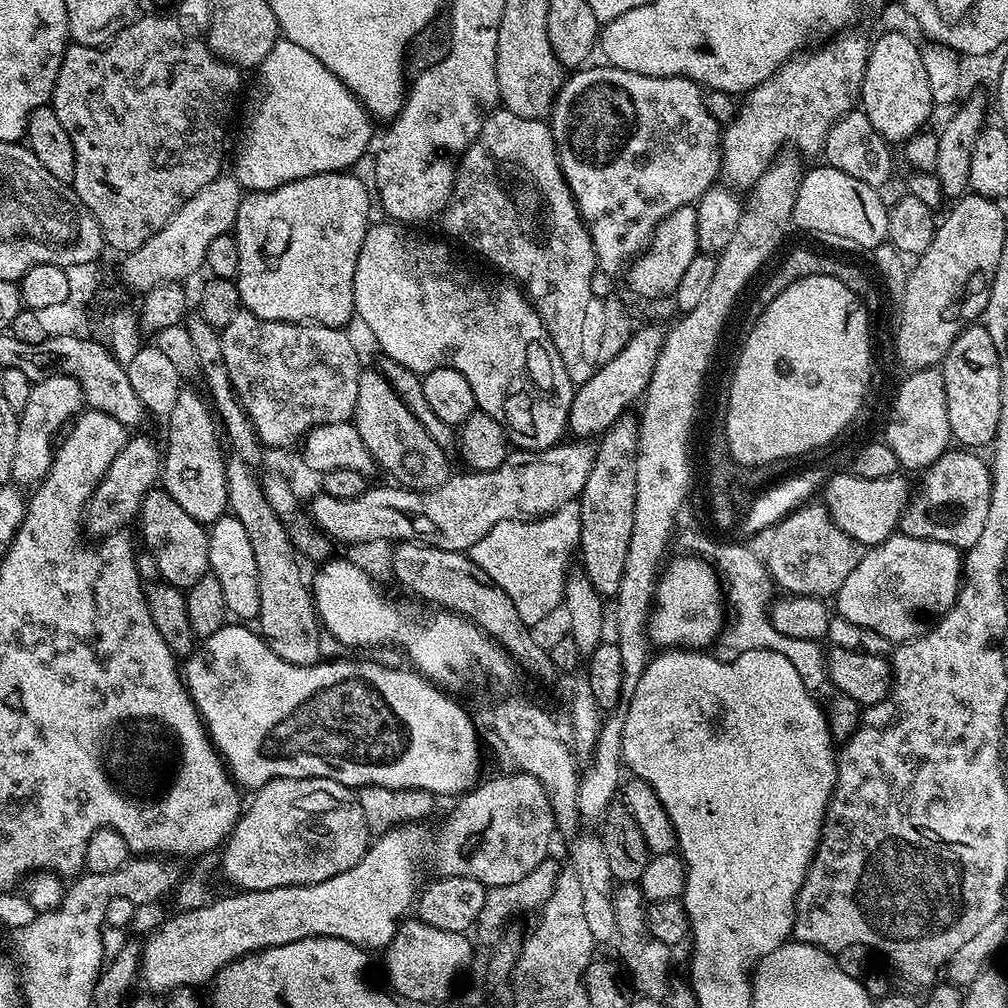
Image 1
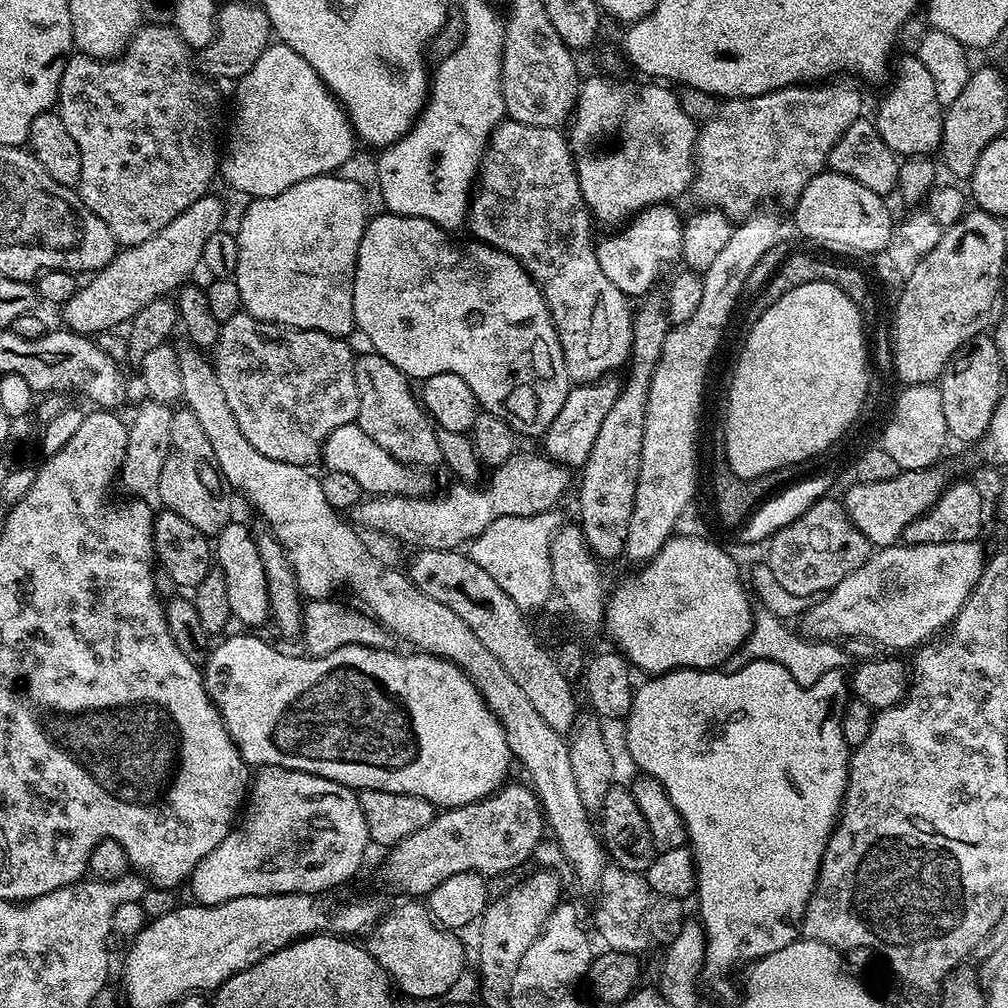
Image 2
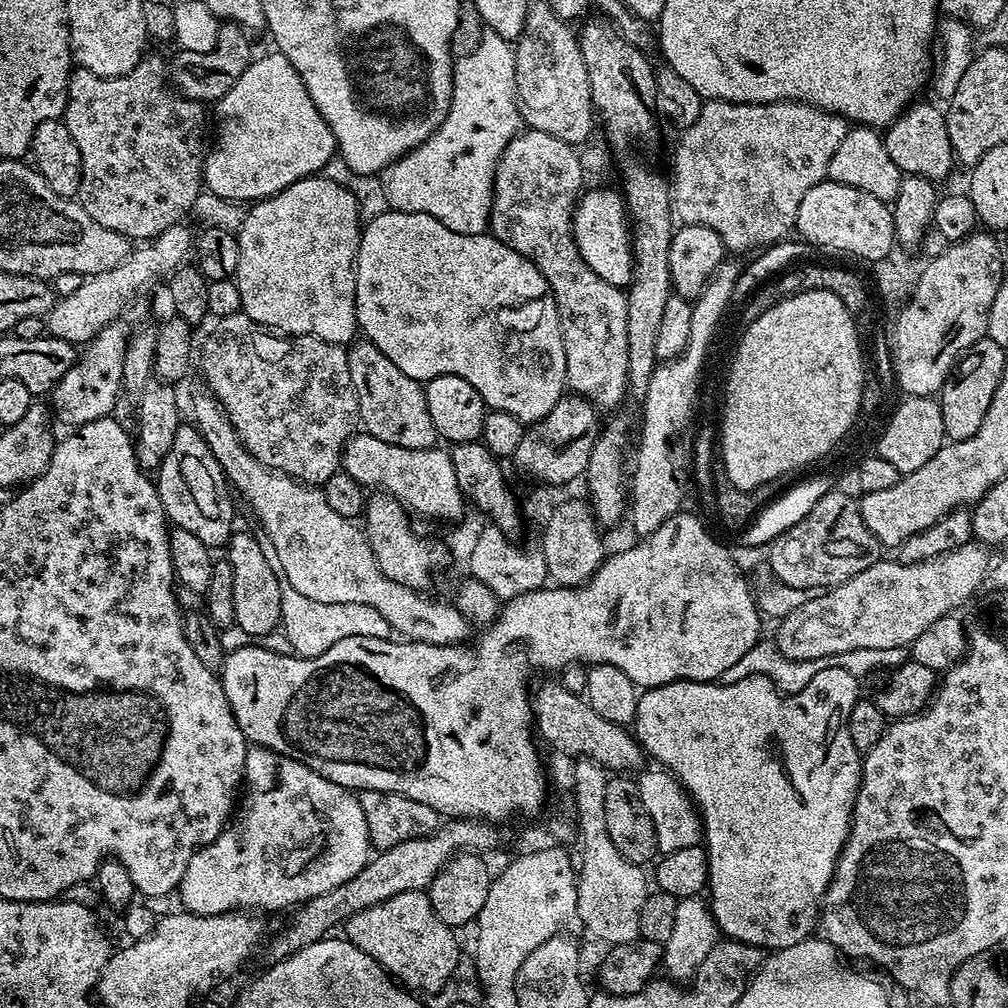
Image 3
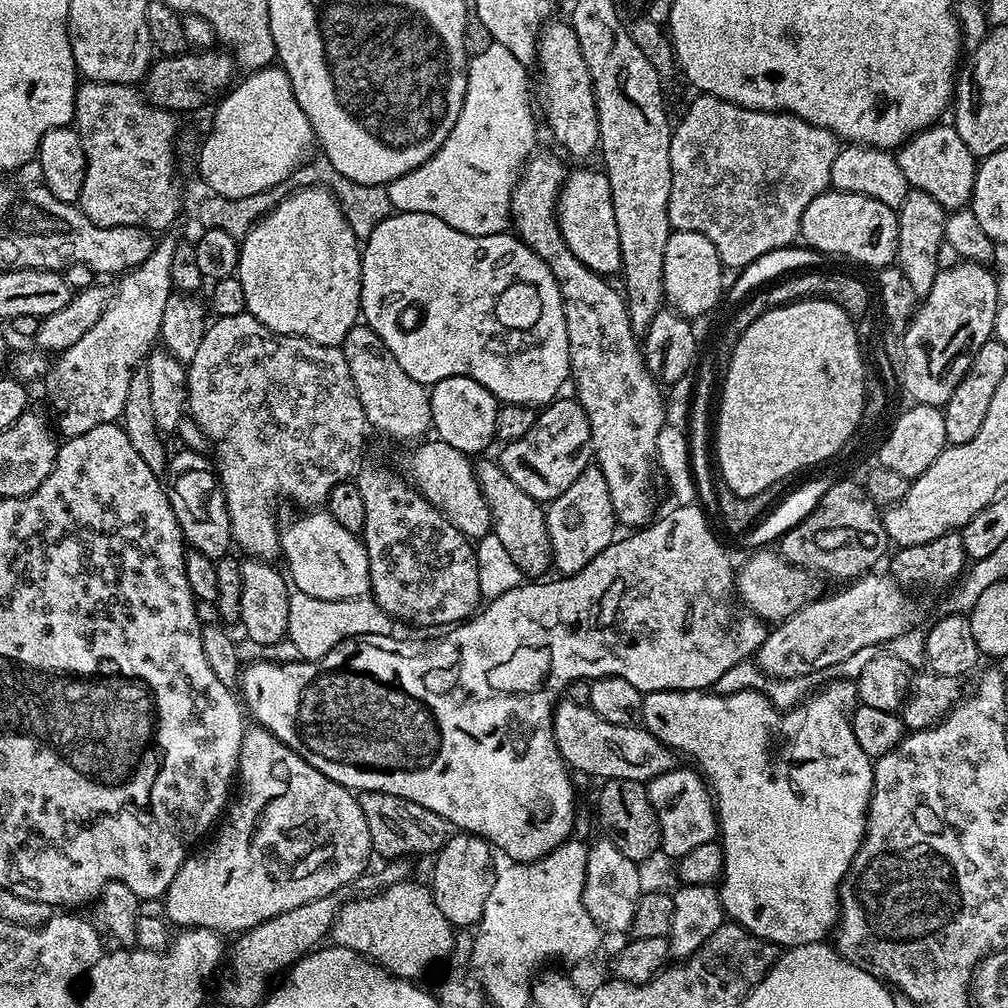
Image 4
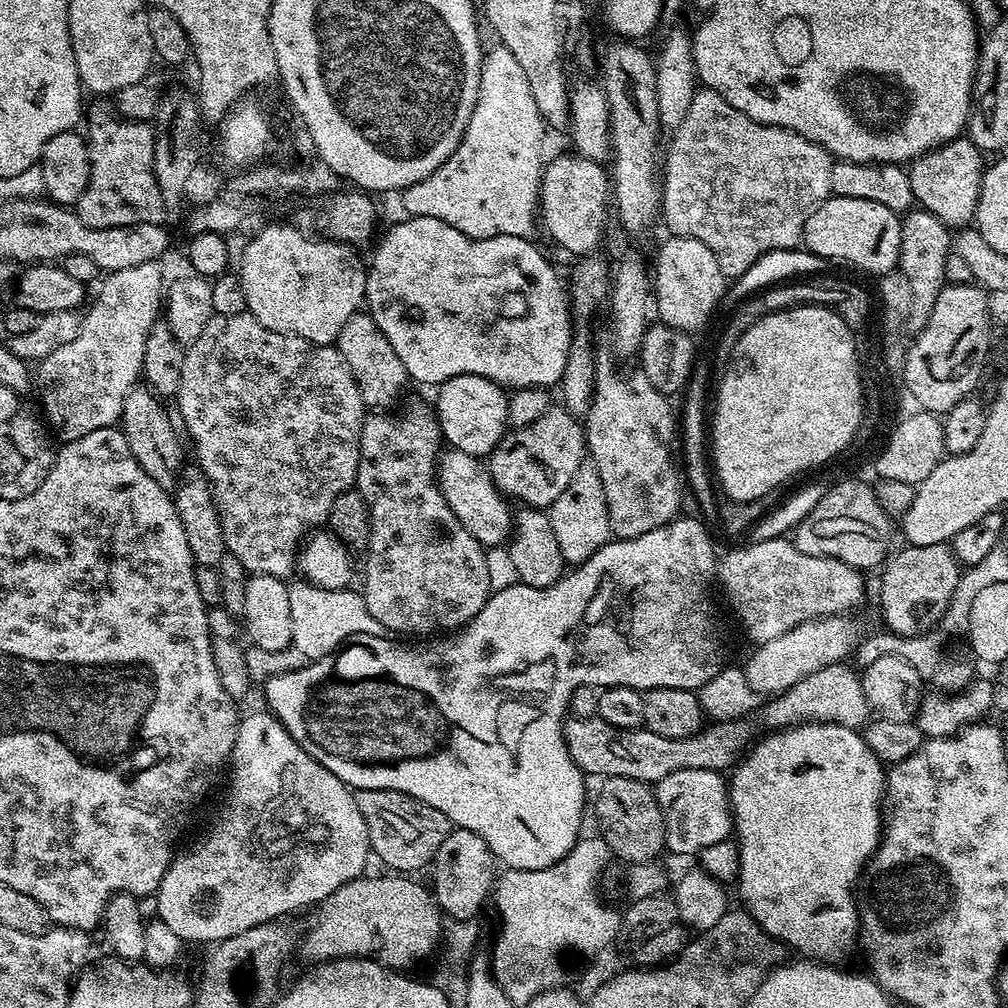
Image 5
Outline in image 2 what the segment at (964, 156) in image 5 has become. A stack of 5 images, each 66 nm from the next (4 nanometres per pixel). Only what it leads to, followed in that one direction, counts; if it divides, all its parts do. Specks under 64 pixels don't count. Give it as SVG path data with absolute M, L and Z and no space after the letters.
M916 54L904 56L894 64L894 75L891 77L892 85L888 93L880 100L876 108L874 123L878 134L882 134L882 142L894 150L897 157L907 158L919 156L928 158L939 149L944 125L944 108L938 100L937 91L934 90L934 79L930 76Z

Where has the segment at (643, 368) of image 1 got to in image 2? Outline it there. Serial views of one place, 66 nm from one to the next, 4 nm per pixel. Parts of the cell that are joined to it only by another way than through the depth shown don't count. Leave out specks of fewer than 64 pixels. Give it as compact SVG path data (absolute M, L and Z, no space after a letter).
M612 378L598 380L594 384L569 387L568 397L566 402L562 402L562 410L558 414L558 418L554 418L554 422L542 437L543 455L569 469L579 469L583 466L594 446L594 438L598 438L598 430L601 428L603 420L606 419L606 414L614 406L620 390L621 385L615 384Z

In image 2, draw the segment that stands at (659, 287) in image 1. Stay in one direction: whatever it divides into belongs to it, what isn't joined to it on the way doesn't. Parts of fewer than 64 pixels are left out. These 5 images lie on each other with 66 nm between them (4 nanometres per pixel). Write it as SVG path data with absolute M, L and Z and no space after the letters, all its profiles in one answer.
M671 203L654 204L647 214L633 219L621 231L625 231L621 236L608 236L605 240L595 241L596 257L598 266L602 266L602 274L606 274L606 278L610 278L610 282L614 282L624 296L647 297L656 279L663 274L664 267L681 259L684 226L682 216L672 207Z

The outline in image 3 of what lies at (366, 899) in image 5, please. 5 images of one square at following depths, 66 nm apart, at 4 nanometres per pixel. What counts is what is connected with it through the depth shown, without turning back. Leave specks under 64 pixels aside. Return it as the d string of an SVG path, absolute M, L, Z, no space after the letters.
M427 891L403 892L386 898L386 902L370 906L346 921L347 940L358 950L370 954L405 989L416 994L440 993L449 987L460 964L457 933L434 914Z

